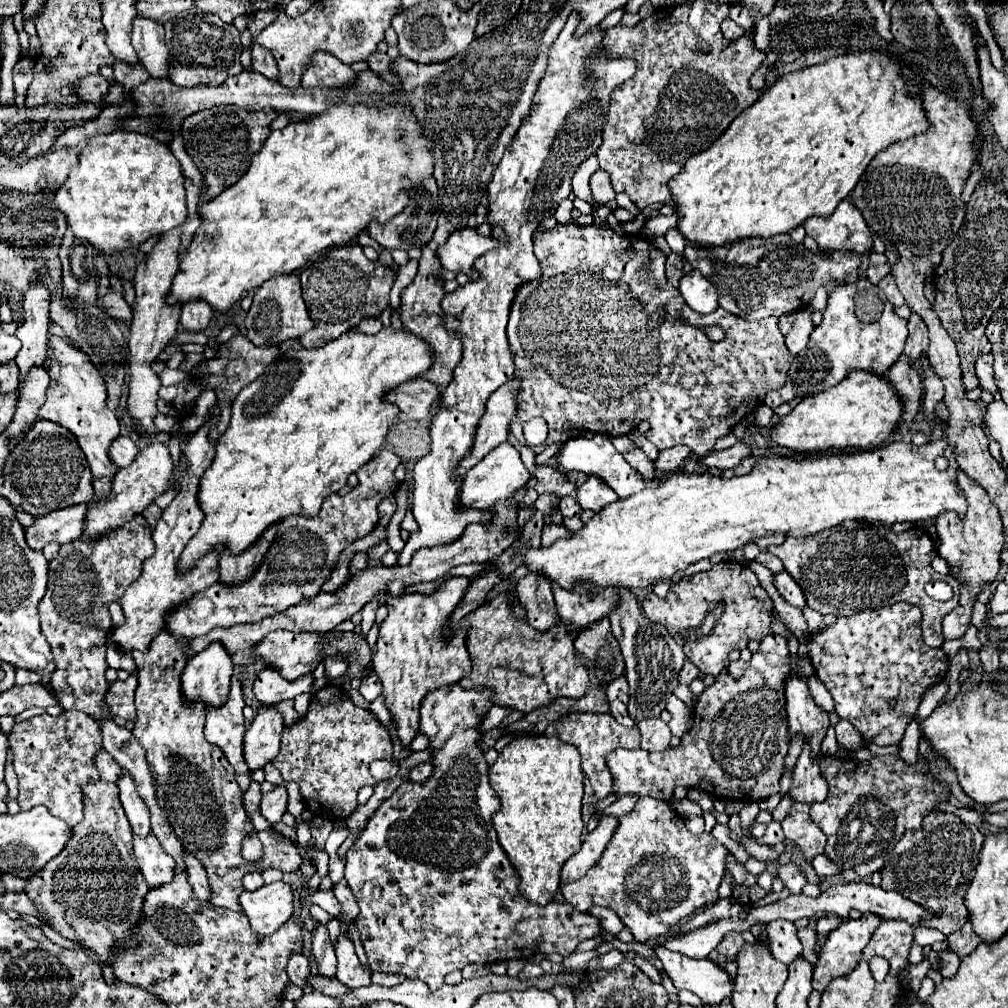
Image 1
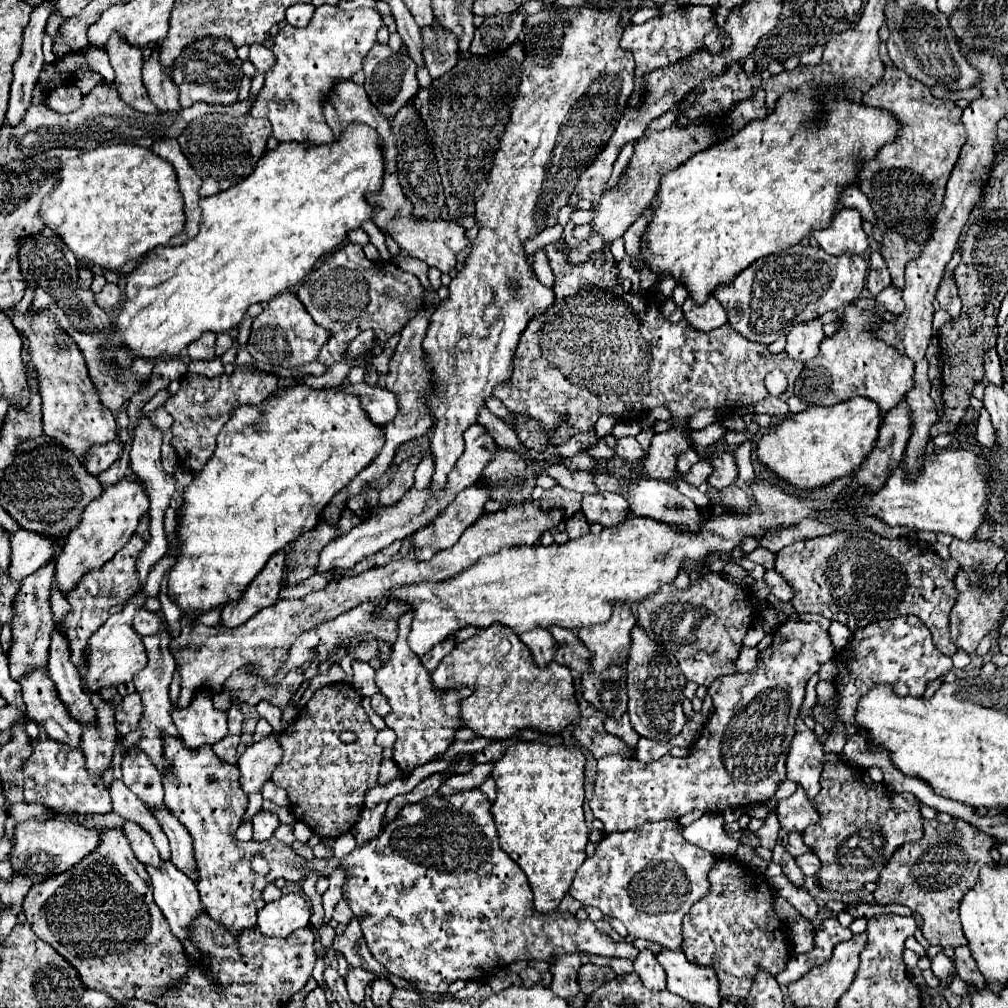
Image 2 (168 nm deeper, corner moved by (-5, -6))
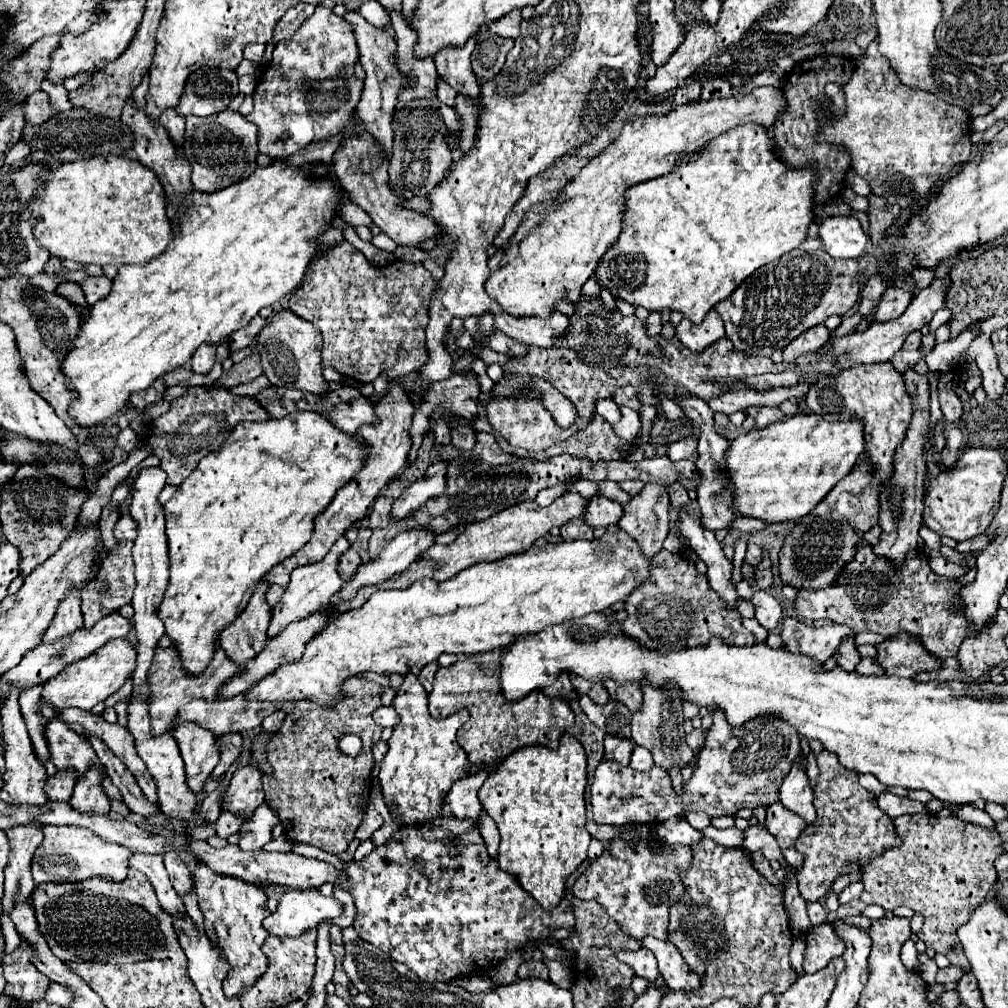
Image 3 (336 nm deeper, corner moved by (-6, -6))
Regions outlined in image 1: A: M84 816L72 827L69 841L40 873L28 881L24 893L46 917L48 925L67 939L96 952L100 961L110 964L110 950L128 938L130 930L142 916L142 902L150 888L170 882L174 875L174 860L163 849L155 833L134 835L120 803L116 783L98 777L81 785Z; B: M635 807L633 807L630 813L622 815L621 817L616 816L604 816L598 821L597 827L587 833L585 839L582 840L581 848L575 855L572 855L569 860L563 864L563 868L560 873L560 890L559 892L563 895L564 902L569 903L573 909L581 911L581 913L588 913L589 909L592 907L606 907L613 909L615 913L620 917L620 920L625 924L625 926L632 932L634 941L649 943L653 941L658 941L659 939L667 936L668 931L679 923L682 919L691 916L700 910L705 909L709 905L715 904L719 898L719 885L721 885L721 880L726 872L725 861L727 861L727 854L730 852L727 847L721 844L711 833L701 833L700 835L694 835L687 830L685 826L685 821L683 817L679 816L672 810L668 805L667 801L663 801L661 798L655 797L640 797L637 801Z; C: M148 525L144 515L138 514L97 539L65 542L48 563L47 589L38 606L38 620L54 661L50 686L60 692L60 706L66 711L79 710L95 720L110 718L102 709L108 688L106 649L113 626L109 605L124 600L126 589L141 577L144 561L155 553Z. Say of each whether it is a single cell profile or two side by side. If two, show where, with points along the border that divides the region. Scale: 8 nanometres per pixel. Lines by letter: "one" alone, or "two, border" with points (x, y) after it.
A: two, border (133, 833), (131, 846), (134, 859), (149, 888)
B: two, border (618, 817), (612, 835), (600, 855), (585, 874), (572, 882), (560, 886)
C: one

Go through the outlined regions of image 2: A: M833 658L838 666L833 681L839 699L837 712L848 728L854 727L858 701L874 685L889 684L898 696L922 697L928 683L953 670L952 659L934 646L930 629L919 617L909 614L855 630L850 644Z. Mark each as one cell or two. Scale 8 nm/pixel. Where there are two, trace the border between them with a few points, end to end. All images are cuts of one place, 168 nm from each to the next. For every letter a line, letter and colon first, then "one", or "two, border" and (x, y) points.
A: one

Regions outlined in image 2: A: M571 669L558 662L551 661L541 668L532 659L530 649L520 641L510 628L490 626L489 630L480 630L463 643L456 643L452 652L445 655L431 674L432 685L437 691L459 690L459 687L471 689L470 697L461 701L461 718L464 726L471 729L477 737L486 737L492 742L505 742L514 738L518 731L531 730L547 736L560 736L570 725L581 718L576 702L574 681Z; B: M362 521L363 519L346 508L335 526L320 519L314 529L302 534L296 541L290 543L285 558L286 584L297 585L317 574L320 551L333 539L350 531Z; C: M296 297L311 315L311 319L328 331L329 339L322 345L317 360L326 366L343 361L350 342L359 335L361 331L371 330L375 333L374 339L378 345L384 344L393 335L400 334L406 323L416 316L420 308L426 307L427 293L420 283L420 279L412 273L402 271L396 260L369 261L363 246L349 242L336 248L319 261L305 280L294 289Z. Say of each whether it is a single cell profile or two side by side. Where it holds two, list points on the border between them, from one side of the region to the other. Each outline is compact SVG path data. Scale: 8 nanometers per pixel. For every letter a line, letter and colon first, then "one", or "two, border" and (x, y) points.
A: one
B: one
C: one

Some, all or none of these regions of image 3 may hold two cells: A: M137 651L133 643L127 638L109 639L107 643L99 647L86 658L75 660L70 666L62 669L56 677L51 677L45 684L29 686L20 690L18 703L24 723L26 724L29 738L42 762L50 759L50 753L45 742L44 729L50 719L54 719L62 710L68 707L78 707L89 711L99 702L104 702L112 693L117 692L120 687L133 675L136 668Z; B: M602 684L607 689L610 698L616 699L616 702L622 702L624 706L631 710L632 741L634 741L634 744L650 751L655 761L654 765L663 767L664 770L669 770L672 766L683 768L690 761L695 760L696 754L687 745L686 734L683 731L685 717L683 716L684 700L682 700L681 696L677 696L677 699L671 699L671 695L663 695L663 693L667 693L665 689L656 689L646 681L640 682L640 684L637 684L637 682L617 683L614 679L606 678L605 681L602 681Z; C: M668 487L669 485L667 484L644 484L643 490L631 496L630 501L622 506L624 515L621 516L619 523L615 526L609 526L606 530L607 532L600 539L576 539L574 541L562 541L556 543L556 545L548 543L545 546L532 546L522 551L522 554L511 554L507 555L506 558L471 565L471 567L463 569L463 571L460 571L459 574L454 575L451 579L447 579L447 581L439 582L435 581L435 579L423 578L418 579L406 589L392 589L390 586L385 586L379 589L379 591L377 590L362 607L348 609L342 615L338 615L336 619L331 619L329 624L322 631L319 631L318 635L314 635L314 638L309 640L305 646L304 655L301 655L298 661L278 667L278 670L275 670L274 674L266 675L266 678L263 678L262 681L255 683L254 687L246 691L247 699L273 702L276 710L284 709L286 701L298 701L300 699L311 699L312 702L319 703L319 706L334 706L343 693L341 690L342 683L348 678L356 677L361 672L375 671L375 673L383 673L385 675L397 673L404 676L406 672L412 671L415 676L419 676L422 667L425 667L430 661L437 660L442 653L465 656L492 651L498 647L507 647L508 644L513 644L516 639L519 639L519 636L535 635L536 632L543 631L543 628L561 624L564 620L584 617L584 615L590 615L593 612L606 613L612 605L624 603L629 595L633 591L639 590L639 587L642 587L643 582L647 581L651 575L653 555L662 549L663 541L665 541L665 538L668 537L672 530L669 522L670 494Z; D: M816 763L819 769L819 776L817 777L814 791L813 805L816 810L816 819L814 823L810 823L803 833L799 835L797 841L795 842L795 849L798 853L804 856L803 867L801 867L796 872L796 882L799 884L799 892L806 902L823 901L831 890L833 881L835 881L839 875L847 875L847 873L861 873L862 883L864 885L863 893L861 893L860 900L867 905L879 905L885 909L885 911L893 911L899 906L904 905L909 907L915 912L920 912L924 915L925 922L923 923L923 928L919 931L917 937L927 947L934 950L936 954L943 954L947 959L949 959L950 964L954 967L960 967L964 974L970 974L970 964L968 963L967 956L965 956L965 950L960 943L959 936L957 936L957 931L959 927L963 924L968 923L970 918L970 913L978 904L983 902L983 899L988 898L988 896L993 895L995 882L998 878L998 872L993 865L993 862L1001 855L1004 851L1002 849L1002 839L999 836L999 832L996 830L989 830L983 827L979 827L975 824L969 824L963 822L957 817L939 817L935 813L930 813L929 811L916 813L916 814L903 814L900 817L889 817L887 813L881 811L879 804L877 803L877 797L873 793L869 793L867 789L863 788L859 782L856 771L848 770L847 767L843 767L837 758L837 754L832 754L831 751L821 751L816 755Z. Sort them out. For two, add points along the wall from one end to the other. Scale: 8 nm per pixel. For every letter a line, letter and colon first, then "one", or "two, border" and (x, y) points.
A: two, border (44, 684), (40, 698), (51, 705), (58, 713)
B: two, border (640, 684), (641, 701), (639, 707), (632, 712)
C: two, border (617, 526), (633, 537), (642, 552), (651, 558)
D: two, border (894, 817), (892, 823), (900, 840), (899, 843), (872, 859), (862, 869), (862, 873)

